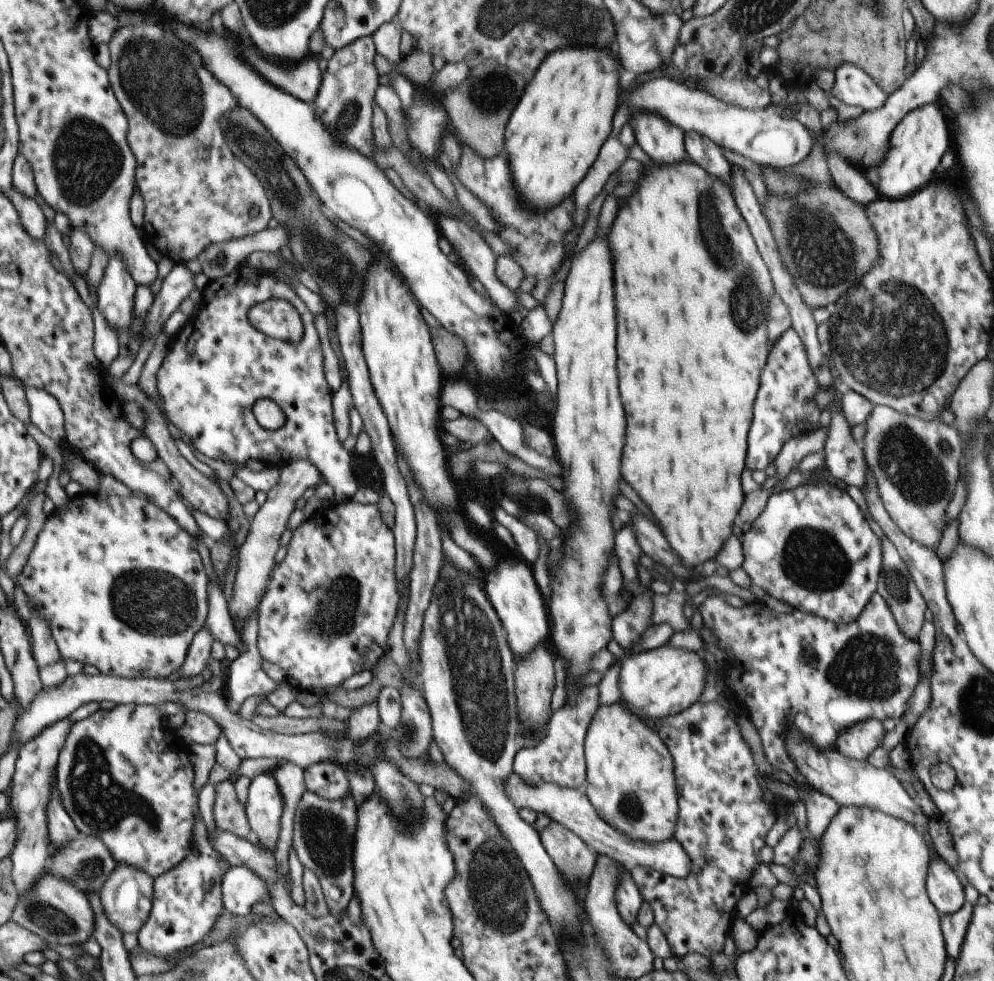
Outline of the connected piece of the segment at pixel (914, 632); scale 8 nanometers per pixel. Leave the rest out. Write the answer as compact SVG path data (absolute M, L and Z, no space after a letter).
M885 536L881 539L881 576L878 578L876 592L886 602L902 636L908 636L912 642L918 641L919 634L925 622L925 612L927 609L926 602L922 594L918 592L914 580L910 577L910 572L900 557L894 544Z

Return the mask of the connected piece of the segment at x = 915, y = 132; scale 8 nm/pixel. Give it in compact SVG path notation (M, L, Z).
M934 104L913 109L899 124L896 124L896 128L890 134L886 158L878 166L874 166L879 177L876 187L878 196L888 200L900 200L935 182L932 174L937 176L942 154L948 148L950 148L950 134L942 110Z

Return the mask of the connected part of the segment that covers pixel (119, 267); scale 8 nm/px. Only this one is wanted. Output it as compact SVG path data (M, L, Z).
M118 254L108 256L108 264L98 286L98 310L108 326L120 334L132 322L132 304L137 285Z

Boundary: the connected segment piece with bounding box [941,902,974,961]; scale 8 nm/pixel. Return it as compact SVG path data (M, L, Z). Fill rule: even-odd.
M966 902L958 912L950 914L950 916L941 916L941 930L946 944L946 952L948 952L948 958L952 958L954 961L960 954L966 928L972 919L972 908L974 906Z

